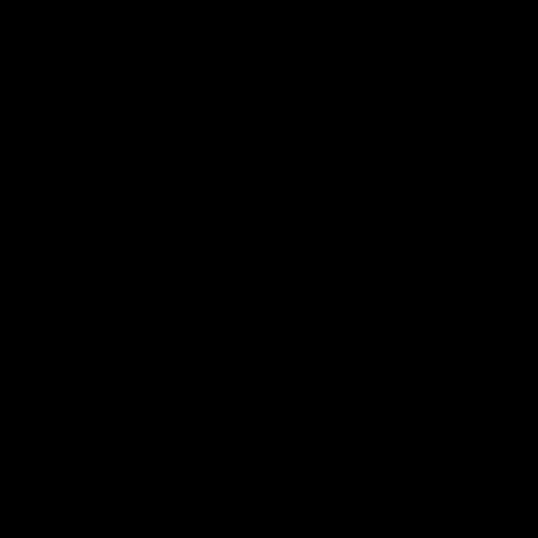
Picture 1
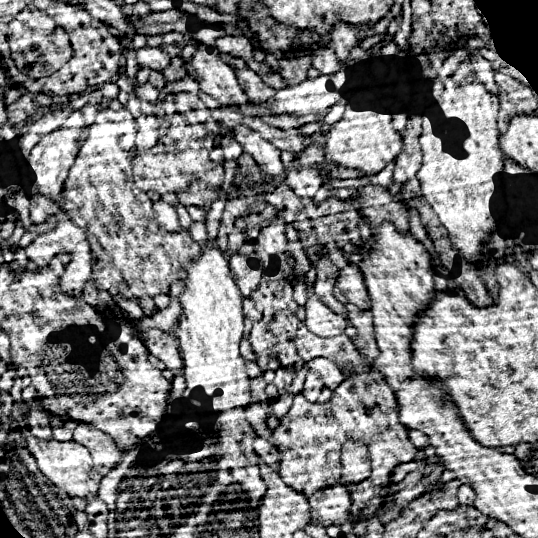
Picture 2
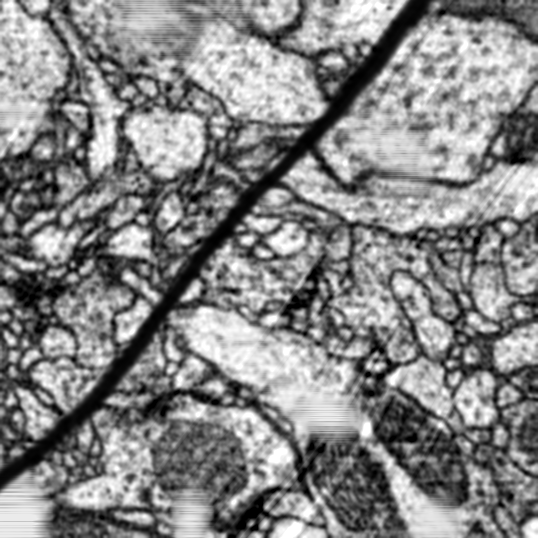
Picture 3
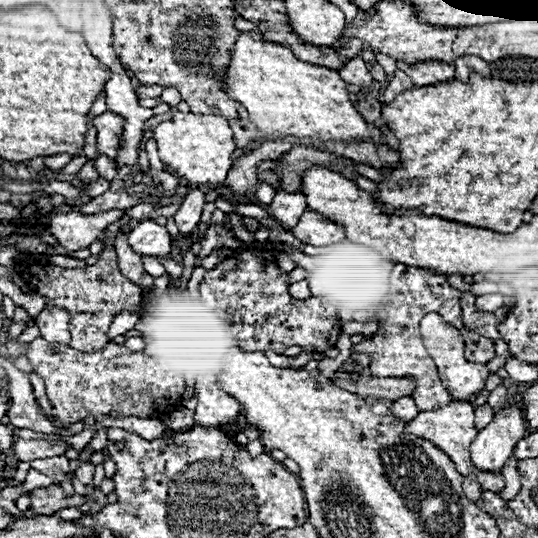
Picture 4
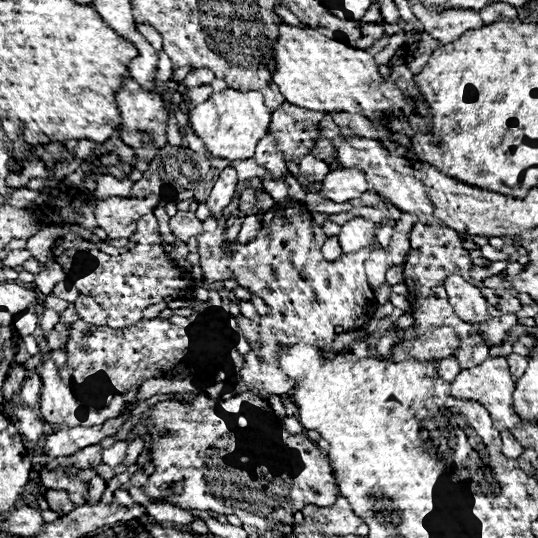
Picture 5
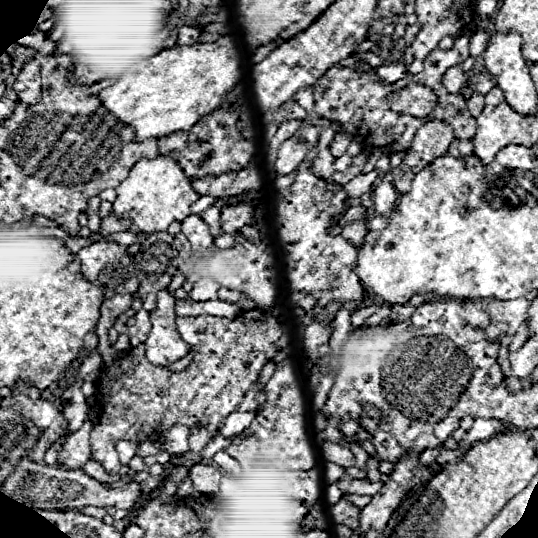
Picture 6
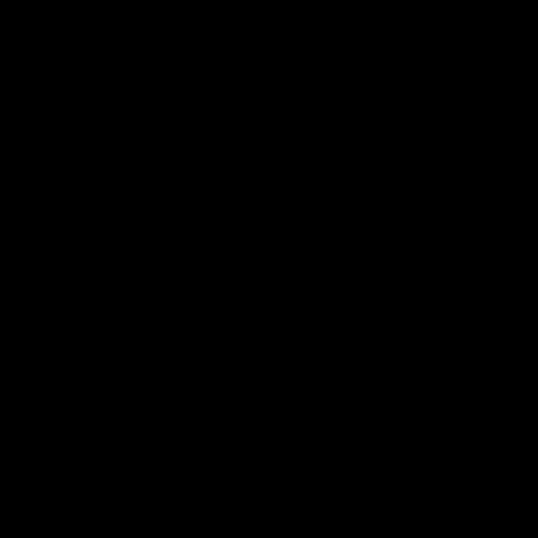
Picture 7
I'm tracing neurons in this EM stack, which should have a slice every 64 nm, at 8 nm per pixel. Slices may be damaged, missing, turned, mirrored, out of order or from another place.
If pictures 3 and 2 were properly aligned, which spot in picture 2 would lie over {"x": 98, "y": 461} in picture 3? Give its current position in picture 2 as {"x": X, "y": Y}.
{"x": 26, "y": 273}

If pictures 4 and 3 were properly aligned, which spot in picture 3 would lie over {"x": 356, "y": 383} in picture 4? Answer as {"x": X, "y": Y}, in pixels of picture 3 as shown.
{"x": 338, "y": 337}

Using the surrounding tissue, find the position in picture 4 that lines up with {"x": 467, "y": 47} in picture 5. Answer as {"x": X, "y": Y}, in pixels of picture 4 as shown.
{"x": 439, "y": 94}

